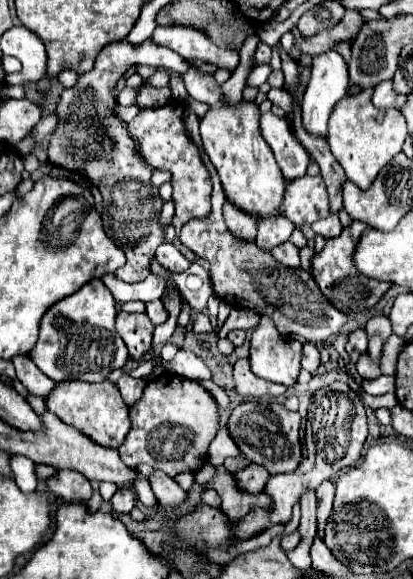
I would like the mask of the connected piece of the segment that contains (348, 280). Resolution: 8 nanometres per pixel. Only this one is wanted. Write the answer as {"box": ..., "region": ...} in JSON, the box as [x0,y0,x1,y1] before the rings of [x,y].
{"box":[312,222,392,314],"region":[[[352,222],[348,228],[342,230],[340,236],[330,238],[324,246],[322,252],[316,252],[312,256],[312,276],[314,282],[318,284],[320,292],[326,296],[326,300],[338,308],[344,314],[354,314],[354,312],[362,312],[366,308],[372,308],[382,296],[384,292],[392,286],[390,282],[380,282],[380,280],[372,280],[372,278],[364,278],[352,264],[352,252],[356,248],[356,242],[362,234],[362,230],[366,228],[364,222]]]}

